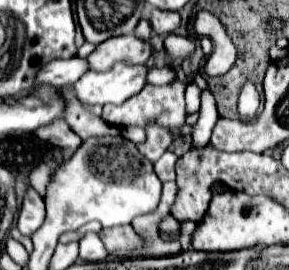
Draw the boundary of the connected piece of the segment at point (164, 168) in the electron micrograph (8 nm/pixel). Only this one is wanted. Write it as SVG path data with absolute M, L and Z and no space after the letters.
M166 151L156 163L154 163L154 171L160 177L160 181L174 181L174 165L176 165L178 157L172 151Z

